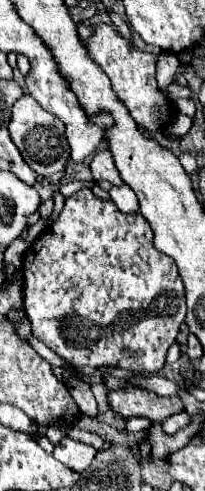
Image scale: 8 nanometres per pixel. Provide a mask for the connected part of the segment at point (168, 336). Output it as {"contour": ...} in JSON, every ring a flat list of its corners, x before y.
{"contour":[[83,188,83,190,75,192,71,198,67,198,59,218,49,228,45,228,43,234,39,234,39,238,27,248,25,258,23,258,23,306,25,306,25,312,29,314,29,320,33,322,33,334,43,344,47,344,57,356,61,356,65,362,69,362,71,366,75,366,75,368,81,368,81,366,89,366,89,368,117,366,117,368,125,368,125,370,131,370,137,374,143,374,143,372,153,374,153,372,159,372,163,368,165,352,175,342,175,338,179,334,179,326,185,320,185,310,187,310,183,282,179,278,177,266,175,266,173,258,155,250,153,230,147,224,147,220,139,212,123,214,121,210,117,210,117,206,111,200,97,198,89,188]]}

